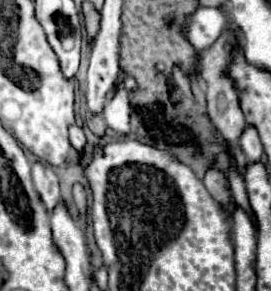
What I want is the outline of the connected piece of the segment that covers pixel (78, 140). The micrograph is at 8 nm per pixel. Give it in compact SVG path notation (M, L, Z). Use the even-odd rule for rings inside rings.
M72 125L72 127L70 127L70 145L72 145L78 153L82 153L82 149L84 149L84 145L86 145L84 131L82 131L78 125Z

